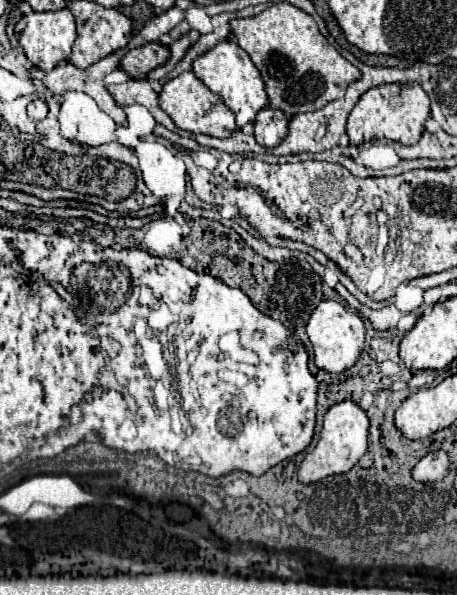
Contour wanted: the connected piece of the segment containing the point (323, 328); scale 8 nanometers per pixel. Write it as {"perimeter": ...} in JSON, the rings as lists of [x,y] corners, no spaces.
{"perimeter":[[[324,299],[314,313],[310,315],[310,321],[306,325],[308,337],[312,341],[314,347],[314,363],[318,369],[324,369],[328,373],[342,373],[348,367],[352,367],[364,347],[364,323],[360,319],[358,313],[346,309],[342,303],[334,301],[334,299]]]}

